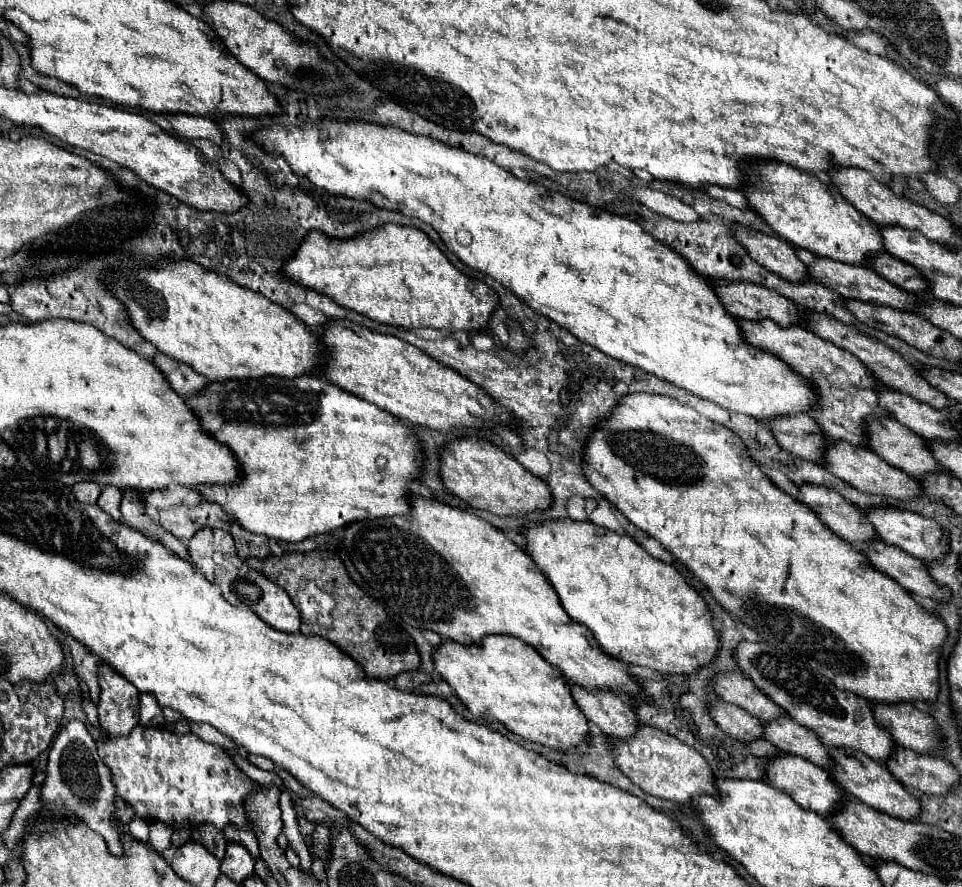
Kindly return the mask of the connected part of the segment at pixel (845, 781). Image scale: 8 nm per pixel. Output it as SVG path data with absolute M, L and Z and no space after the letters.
M830 749L832 757L834 757L834 771L832 777L838 781L838 785L846 787L846 793L850 793L852 797L856 797L858 801L888 813L890 817L898 817L898 819L918 819L922 813L922 805L920 799L914 797L912 793L908 793L904 789L904 785L888 771L888 767L880 761L874 761L870 757L866 757L864 753L854 753L850 749Z

